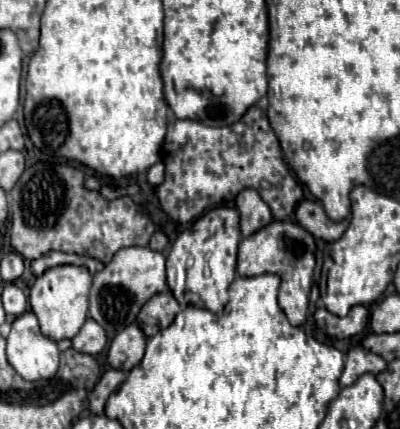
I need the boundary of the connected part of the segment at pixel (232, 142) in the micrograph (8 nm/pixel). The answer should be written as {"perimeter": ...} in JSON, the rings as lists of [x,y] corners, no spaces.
{"perimeter":[[[252,106],[236,124],[222,126],[222,128],[204,126],[202,122],[196,122],[196,120],[174,120],[168,126],[162,160],[166,164],[166,178],[160,186],[154,188],[154,194],[160,200],[162,210],[172,220],[182,222],[182,224],[194,222],[196,218],[204,214],[204,210],[212,210],[216,206],[234,206],[236,194],[244,188],[258,190],[264,202],[270,206],[272,216],[280,220],[290,216],[296,210],[298,202],[302,200],[302,186],[298,184],[298,180],[286,166],[278,138],[268,122],[268,116],[258,106]]]}

